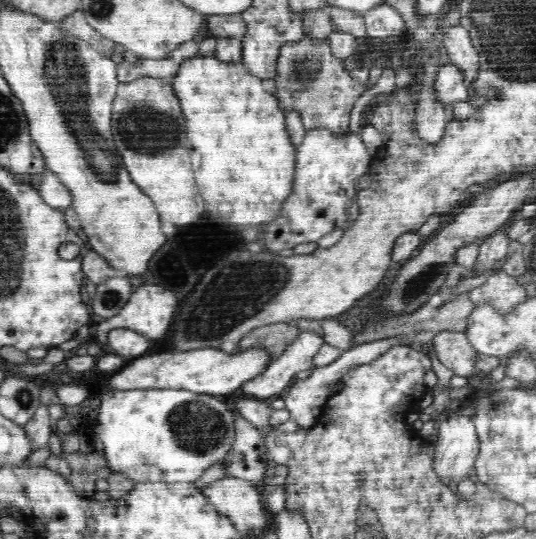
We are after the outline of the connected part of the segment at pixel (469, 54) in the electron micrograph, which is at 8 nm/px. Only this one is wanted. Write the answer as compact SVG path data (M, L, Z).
M460 24L452 26L446 33L444 47L448 51L450 63L464 71L465 85L473 83L478 72L478 51L472 44L469 30Z

